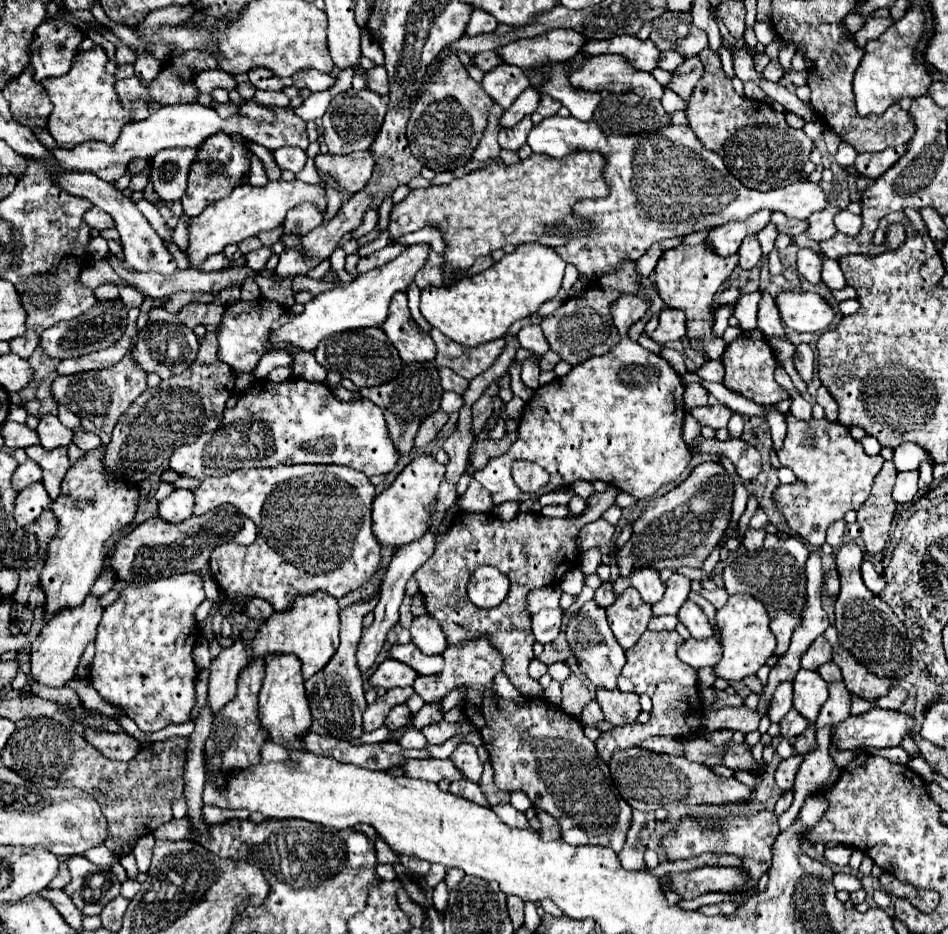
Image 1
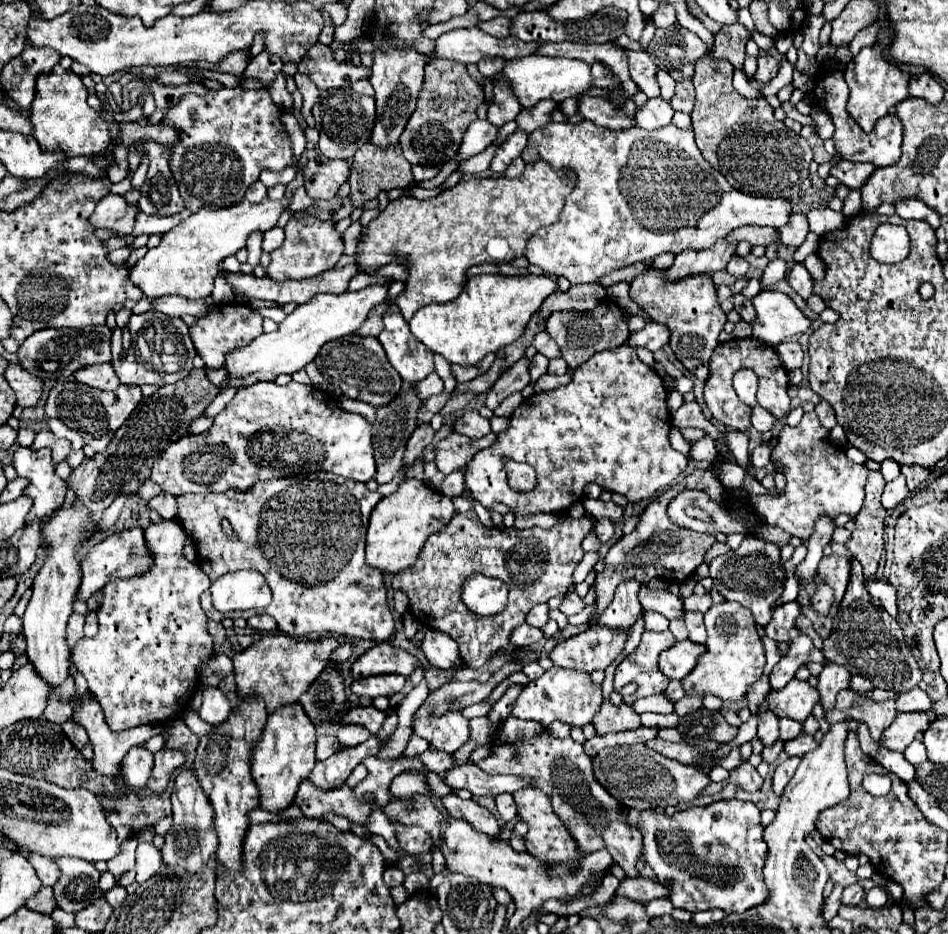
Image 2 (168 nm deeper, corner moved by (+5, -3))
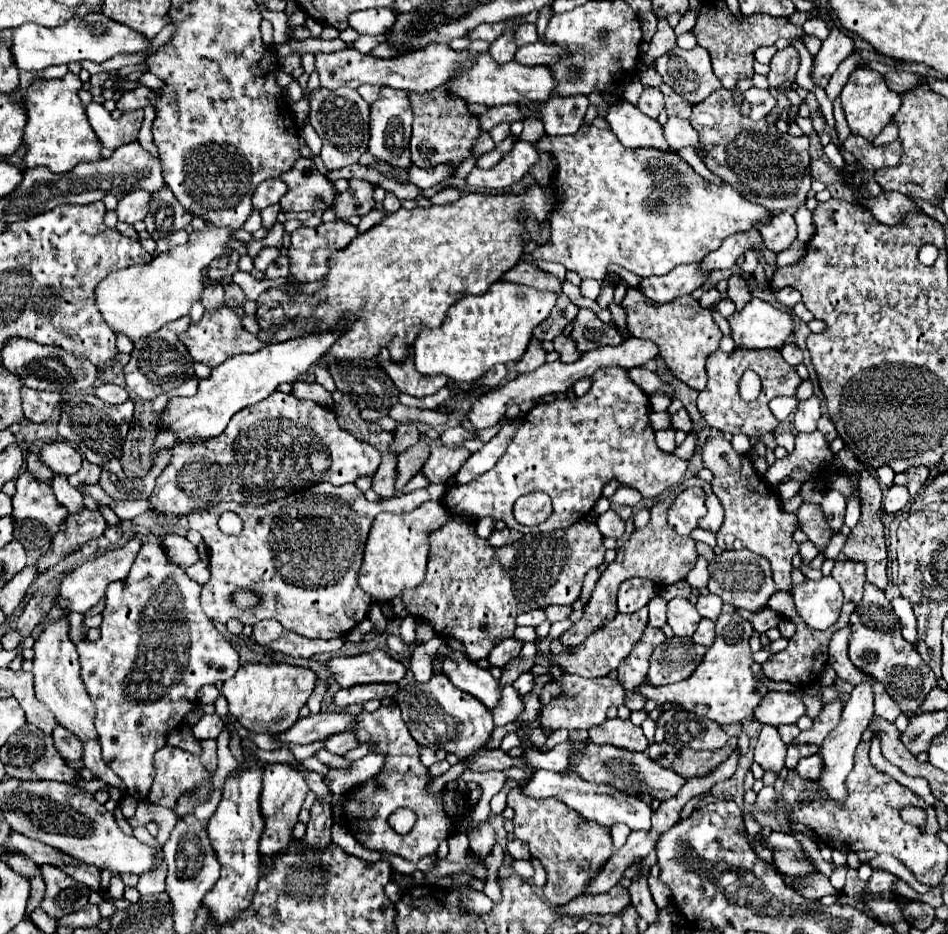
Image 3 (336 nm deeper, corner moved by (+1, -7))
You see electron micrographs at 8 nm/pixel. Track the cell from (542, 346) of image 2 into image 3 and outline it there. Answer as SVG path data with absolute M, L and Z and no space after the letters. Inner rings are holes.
M565 335L555 337L553 345L555 345L555 351L559 353L559 361L563 361L563 363L571 363L571 361L577 361L581 357L581 353L575 349L573 339L567 339Z

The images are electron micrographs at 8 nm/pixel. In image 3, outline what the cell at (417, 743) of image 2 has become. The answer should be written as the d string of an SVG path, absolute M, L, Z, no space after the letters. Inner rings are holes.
M423 747L421 751L419 751L419 757L421 757L421 763L425 765L425 767L429 767L429 765L433 765L433 763L437 763L437 761L441 761L441 759L445 759L445 751L439 751L439 749L429 749L429 747Z

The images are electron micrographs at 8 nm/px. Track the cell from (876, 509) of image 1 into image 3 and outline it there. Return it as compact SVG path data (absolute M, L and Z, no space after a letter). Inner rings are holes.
M861 473L861 481L859 481L859 493L863 497L863 505L861 505L861 519L857 523L857 527L849 533L845 547L843 547L843 555L851 561L861 561L867 567L867 581L877 585L879 589L887 587L887 575L885 575L885 567L887 567L887 549L885 549L885 533L883 533L883 523L879 517L881 511L881 487L879 481L871 475L871 473Z

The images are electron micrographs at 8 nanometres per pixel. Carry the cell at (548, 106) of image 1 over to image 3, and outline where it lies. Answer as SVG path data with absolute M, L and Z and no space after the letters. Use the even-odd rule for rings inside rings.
M529 117L529 119L525 119L523 125L525 125L525 127L523 127L523 133L521 133L519 139L525 139L525 141L535 143L535 141L539 141L539 139L545 135L543 121L537 119L537 117Z

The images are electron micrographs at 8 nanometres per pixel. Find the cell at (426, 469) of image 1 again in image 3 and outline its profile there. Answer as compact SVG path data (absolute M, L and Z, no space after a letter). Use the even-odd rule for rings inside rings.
M425 501L415 511L405 515L381 513L373 521L365 545L365 559L359 571L359 585L363 591L369 593L375 601L393 601L405 589L413 589L423 583L429 555L429 533L443 527L449 515L451 513L443 507L441 501Z

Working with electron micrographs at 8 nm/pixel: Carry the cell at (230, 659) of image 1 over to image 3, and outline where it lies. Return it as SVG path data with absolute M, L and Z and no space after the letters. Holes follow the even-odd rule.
M213 713L213 715L203 715L197 725L193 727L193 735L197 739L217 739L217 735L223 731L225 727L225 721Z

